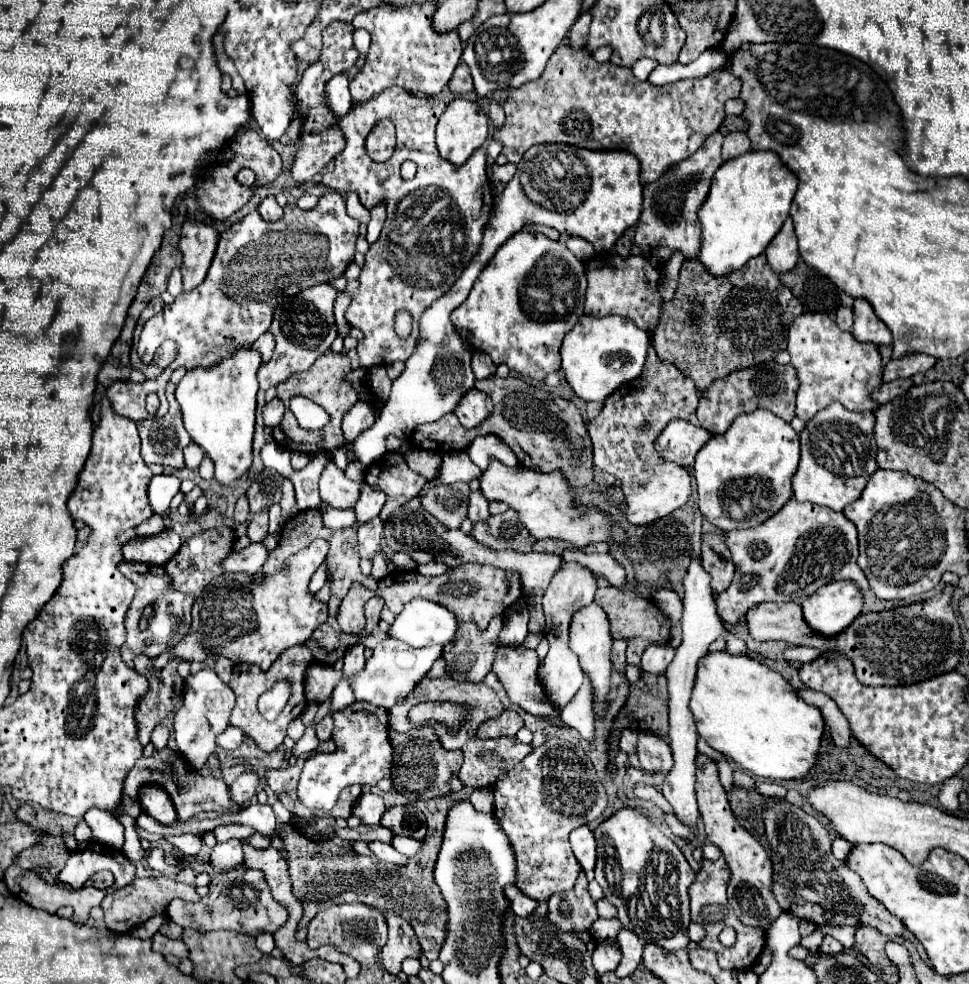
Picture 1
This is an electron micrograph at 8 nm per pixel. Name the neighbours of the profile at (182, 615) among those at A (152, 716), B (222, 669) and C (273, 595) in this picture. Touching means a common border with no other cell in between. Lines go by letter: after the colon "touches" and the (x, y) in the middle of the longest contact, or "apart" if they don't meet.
A: touches (141, 654)
B: apart
C: touches (183, 636)

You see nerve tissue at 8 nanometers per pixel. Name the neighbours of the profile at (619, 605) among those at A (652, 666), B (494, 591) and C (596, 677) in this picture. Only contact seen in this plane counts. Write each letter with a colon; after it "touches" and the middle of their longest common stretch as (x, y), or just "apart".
A: touches (646, 647)
B: apart
C: touches (607, 618)

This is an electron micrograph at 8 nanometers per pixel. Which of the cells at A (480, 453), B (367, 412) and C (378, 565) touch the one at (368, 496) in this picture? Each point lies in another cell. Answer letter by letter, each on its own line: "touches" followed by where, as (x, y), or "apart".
A: apart
B: apart
C: apart

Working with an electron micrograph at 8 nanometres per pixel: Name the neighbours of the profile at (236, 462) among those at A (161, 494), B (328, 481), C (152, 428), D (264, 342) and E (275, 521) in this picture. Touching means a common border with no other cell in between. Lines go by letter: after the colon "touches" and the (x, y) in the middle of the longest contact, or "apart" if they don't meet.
A: apart
B: apart
C: touches (181, 413)
D: touches (257, 353)
E: apart

